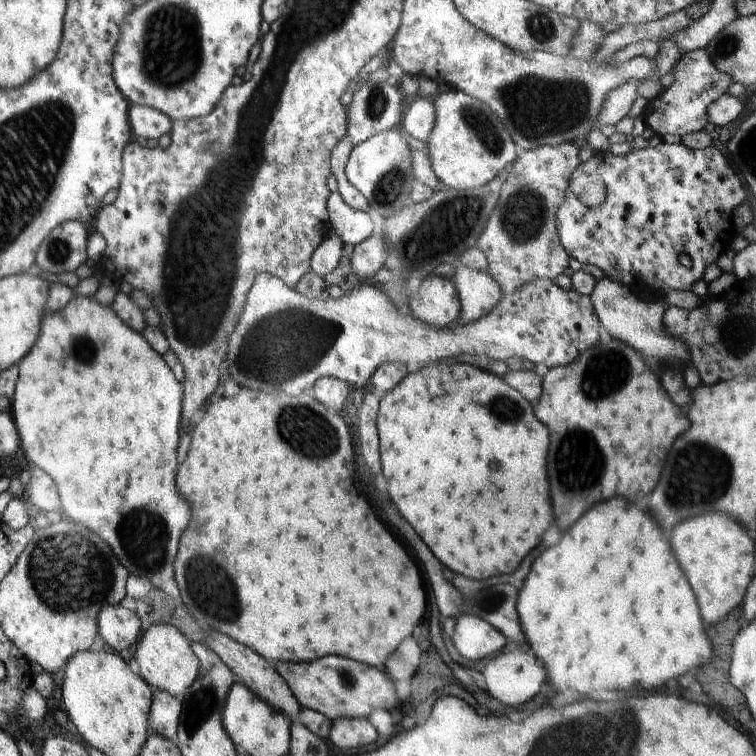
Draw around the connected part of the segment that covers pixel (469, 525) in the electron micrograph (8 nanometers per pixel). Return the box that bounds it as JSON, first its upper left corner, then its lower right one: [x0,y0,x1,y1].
[377,362,552,580]

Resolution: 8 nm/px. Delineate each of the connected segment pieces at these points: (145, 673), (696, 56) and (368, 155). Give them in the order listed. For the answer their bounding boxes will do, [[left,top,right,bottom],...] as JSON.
[[135,624,199,698],[641,48,733,140],[345,127,415,219]]

